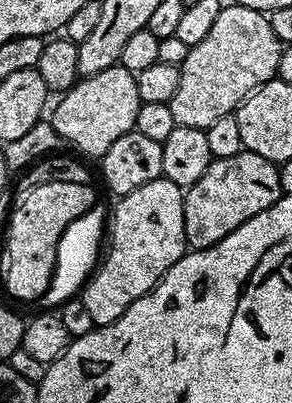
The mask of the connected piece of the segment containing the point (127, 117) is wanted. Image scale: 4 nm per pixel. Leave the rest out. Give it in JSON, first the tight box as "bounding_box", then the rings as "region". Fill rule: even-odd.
{"bounding_box":[48,63,142,159],"region":[[[121,63],[108,67],[108,71],[100,71],[75,81],[71,89],[61,94],[57,101],[54,114],[52,109],[48,117],[50,124],[56,127],[67,146],[75,145],[79,154],[87,153],[82,155],[94,159],[102,158],[108,147],[120,139],[120,135],[135,132],[136,111],[140,111],[142,106],[134,73],[125,69]]]}

